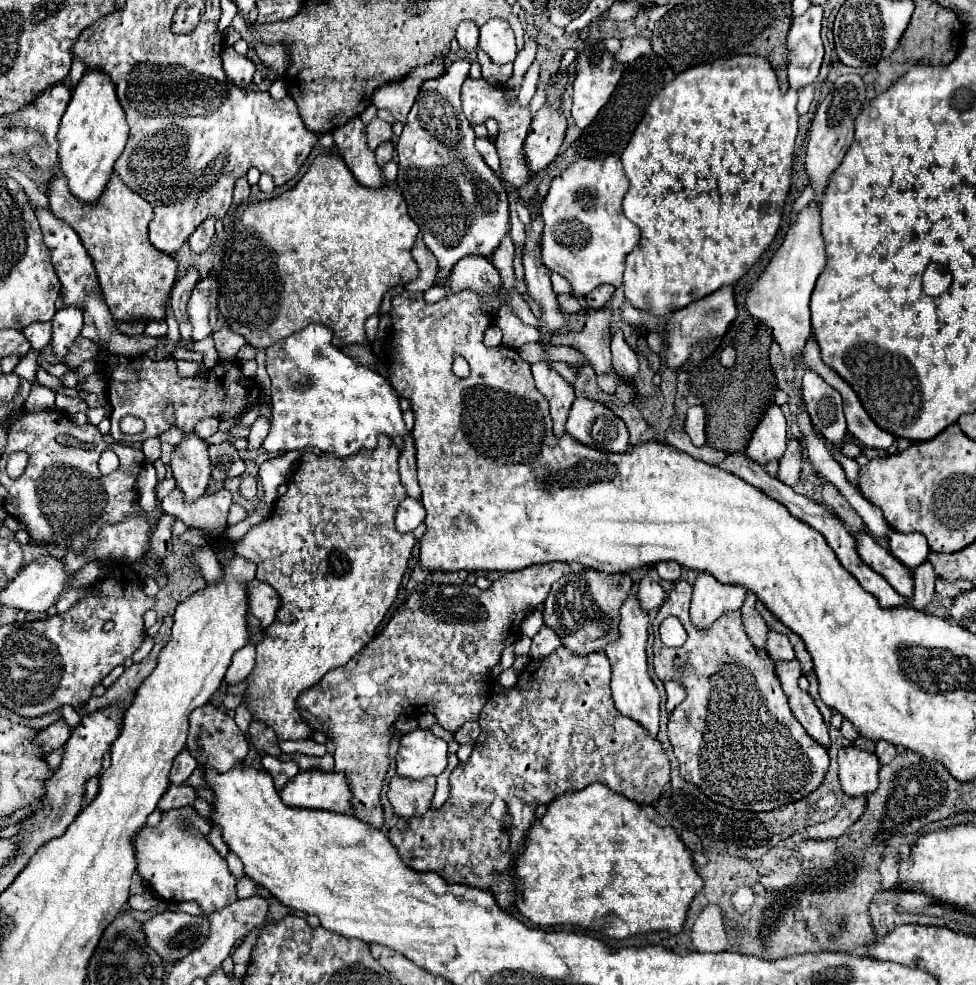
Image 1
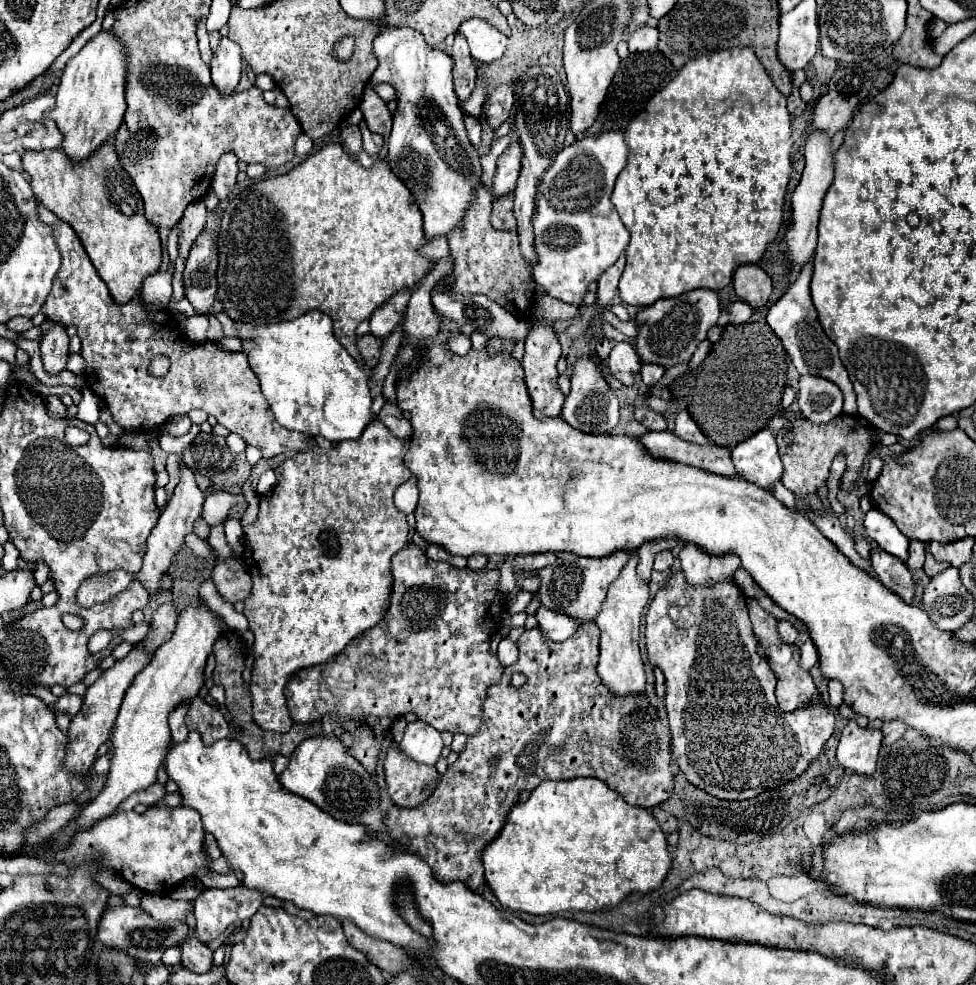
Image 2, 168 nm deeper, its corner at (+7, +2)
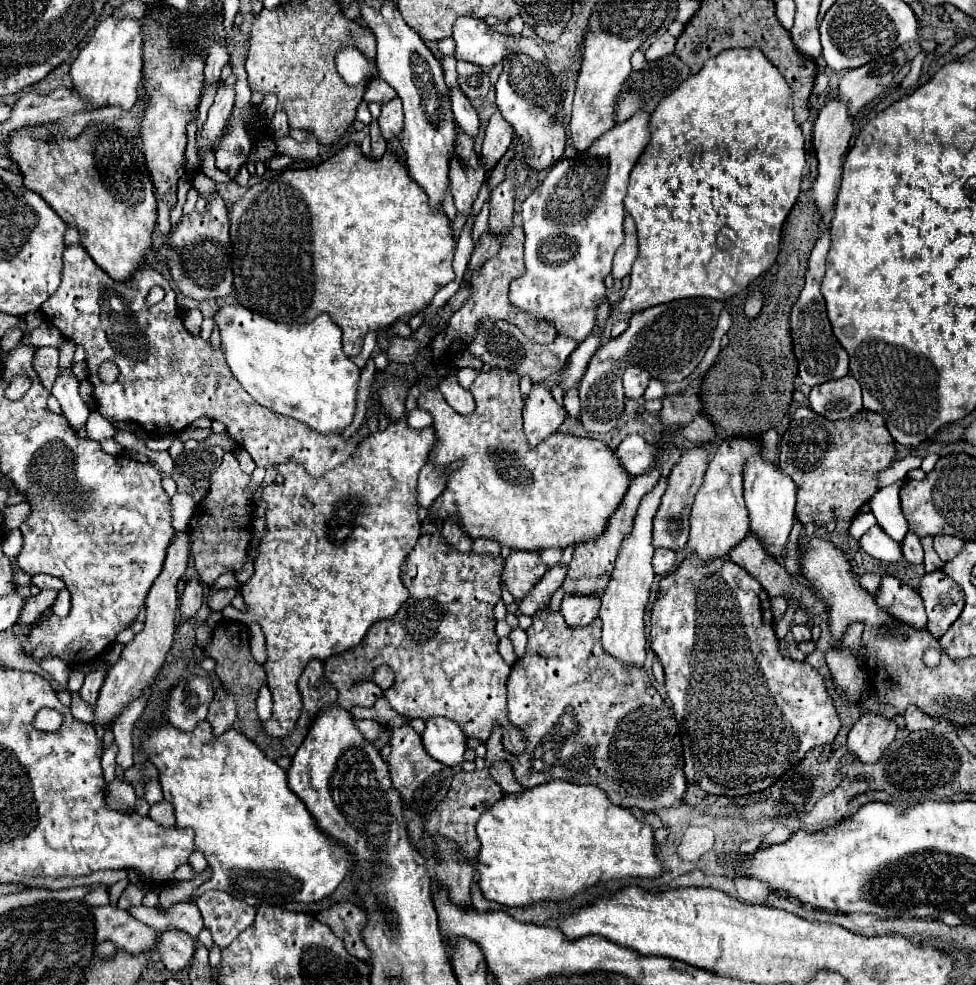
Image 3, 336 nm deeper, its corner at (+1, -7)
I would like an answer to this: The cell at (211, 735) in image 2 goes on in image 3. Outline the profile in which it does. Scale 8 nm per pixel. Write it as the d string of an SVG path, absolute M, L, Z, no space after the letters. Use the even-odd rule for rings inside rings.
M219 687L215 691L215 699L213 703L209 705L209 715L207 715L207 721L213 729L213 733L219 737L223 735L227 729L233 727L233 721L237 717L237 711L235 711L235 701L233 701L233 695L225 693L223 687Z

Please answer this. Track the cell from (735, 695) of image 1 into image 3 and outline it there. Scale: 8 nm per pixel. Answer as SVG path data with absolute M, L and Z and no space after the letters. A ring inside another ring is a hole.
M689 555L673 573L669 573L661 581L661 589L659 589L657 601L655 601L653 611L651 611L651 649L663 665L665 691L667 691L667 697L673 701L675 719L677 719L679 729L681 729L685 777L689 781L697 783L703 791L707 791L711 795L743 797L743 795L753 795L753 793L767 789L783 773L787 773L787 769L791 769L795 763L799 763L807 755L807 751L811 751L819 745L833 743L835 735L841 729L841 721L839 721L839 715L835 711L833 699L829 697L829 693L825 689L825 679L819 675L819 671L813 669L805 661L793 661L789 657L781 657L777 651L777 645L779 645L779 639L775 637L775 631L773 631L773 619L771 619L769 599L767 599L765 591L743 567L735 565L733 561L729 561L729 559L719 561L717 559L717 561L709 561L703 565L695 555Z

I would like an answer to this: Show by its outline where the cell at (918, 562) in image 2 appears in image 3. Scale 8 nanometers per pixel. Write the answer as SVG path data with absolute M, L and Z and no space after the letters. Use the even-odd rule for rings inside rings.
M907 533L907 537L903 539L903 557L913 563L913 565L921 565L923 563L923 549L919 543L919 537L915 533Z

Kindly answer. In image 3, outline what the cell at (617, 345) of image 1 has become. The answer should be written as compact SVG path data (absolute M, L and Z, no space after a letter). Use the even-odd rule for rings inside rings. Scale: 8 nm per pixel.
M629 365L625 371L623 371L623 389L625 389L625 395L629 399L635 399L639 401L647 389L647 383L649 383L651 375L641 369L641 367L635 367L635 365Z

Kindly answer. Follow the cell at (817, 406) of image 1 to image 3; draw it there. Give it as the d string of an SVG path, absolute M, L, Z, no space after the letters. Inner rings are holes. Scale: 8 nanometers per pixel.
M851 375L815 385L809 393L809 407L829 421L847 419L863 409L861 387Z

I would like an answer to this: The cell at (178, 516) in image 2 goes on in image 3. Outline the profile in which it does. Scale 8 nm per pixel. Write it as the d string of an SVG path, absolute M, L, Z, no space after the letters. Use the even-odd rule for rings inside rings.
M189 529L183 533L175 533L171 545L167 547L167 557L163 563L163 569L159 573L159 577L153 581L149 595L147 595L147 621L145 621L145 629L141 633L135 635L135 639L123 647L123 653L119 657L119 661L109 667L107 675L105 675L105 683L99 691L99 699L95 705L95 721L93 725L101 725L103 729L109 729L111 723L115 719L119 719L119 715L137 699L141 697L147 689L149 689L149 681L153 683L155 677L159 675L167 651L173 645L173 635L175 635L175 609L177 609L177 581L183 577L185 569L187 569L187 561L189 561L189 551L191 551L191 533Z

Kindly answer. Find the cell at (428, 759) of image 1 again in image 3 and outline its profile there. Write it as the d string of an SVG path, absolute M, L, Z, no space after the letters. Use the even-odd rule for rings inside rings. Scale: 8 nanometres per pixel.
M433 717L425 723L425 731L421 737L423 737L425 751L435 761L447 767L455 767L463 761L463 753L467 749L465 745L467 737L453 721L443 717Z

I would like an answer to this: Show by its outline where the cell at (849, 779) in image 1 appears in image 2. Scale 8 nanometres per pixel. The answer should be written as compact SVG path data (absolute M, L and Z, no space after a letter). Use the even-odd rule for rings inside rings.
M849 720L839 738L837 762L851 772L873 774L881 740L883 740L881 730L861 728L855 720Z

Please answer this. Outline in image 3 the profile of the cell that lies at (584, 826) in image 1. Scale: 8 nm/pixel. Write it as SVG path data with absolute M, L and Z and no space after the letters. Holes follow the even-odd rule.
M551 781L551 783L543 783L539 787L527 789L523 795L505 795L499 803L493 805L493 809L485 811L477 823L477 837L481 841L481 851L479 851L479 863L475 865L477 873L479 873L479 887L485 895L485 899L495 901L499 905L507 905L507 907L531 907L537 901L547 901L547 903L559 903L565 899L571 899L573 895L601 883L607 881L623 881L627 877L639 877L639 879L659 879L663 875L663 865L659 863L659 857L655 853L655 837L653 837L653 829L639 821L629 809L619 807L615 803L611 803L611 799L607 797L607 793L595 785L575 785L575 783L567 783L567 781Z

